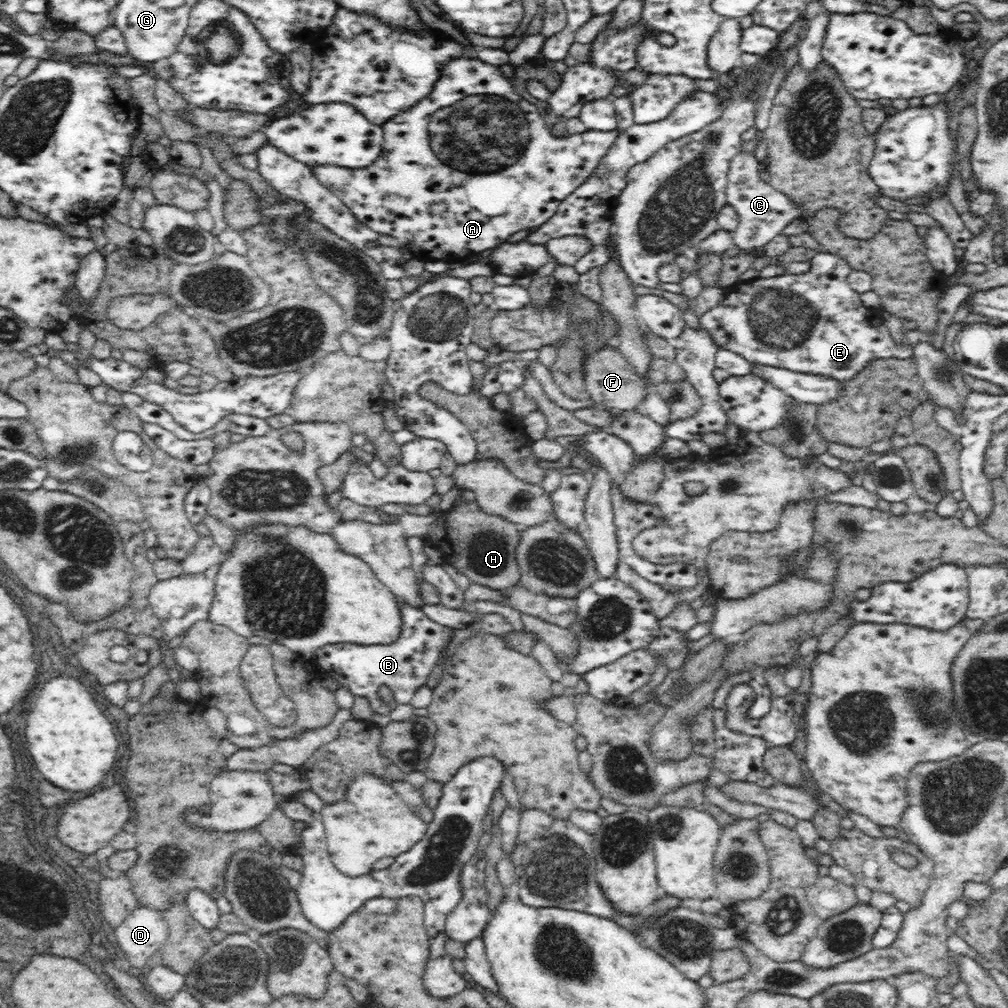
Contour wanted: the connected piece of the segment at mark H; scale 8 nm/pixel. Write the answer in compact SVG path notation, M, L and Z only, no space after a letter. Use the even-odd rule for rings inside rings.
M448 510L438 514L437 525L430 530L428 542L441 551L444 562L465 574L473 583L502 591L518 584L521 570L515 548L520 540L520 526L499 515L481 510Z

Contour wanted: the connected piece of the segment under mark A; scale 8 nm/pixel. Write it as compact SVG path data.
M460 57L458 60L452 59L443 63L441 72L440 78L436 81L436 88L424 100L420 100L420 104L414 104L414 108L408 108L406 112L390 118L381 126L384 137L382 153L370 166L363 169L351 169L324 164L324 166L314 166L312 172L324 186L327 186L350 208L352 214L360 222L369 226L374 232L393 236L403 245L406 244L412 250L414 258L418 260L423 262L444 260L448 263L448 268L452 270L476 262L477 255L481 251L500 246L512 234L527 228L539 227L549 218L552 218L562 200L570 196L591 175L591 172L599 165L600 159L608 154L612 144L616 144L615 140L619 131L587 130L583 133L571 134L570 137L558 142L550 134L544 120L540 120L540 116L536 116L536 120L532 120L532 124L528 123L528 116L524 115L523 99L520 97L520 92L516 92L516 88L513 88L511 81L502 75L499 67L484 63L478 58Z

